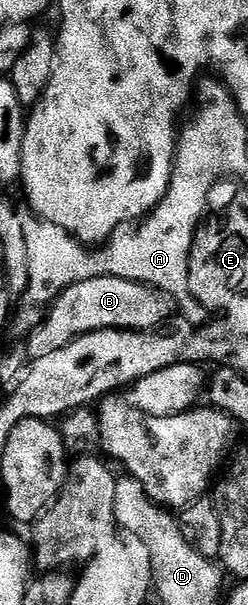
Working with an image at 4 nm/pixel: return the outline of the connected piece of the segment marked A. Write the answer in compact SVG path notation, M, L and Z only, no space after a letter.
M172 178L169 194L162 199L151 216L140 224L141 230L137 234L118 231L108 244L93 252L55 223L40 219L26 220L25 234L30 259L29 289L33 293L45 293L49 288L61 291L80 281L109 274L152 286L164 294L188 294L189 260L193 254L193 244L197 242L197 230L201 228L209 212L209 205L203 205L201 210L199 203L203 203L203 199L199 193L195 193L195 199L187 199L189 207L183 207L179 205L179 201L185 201L181 197L189 193L177 189L181 189L181 181Z

